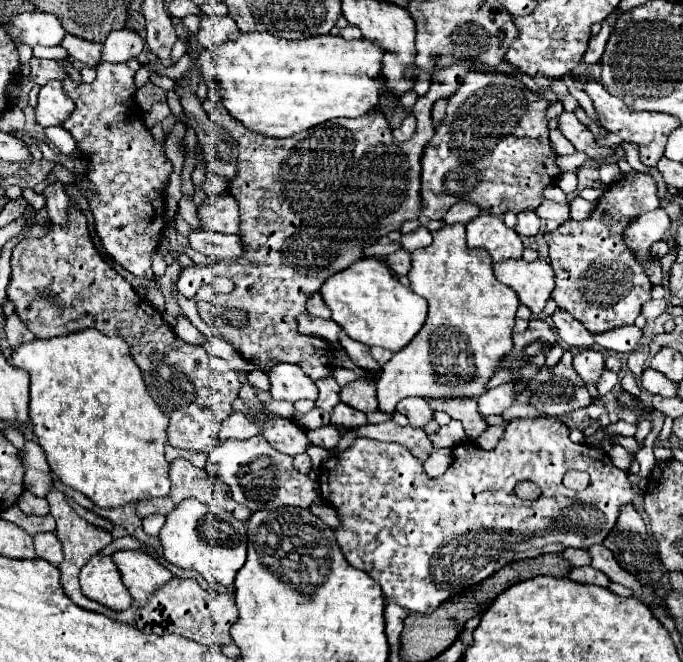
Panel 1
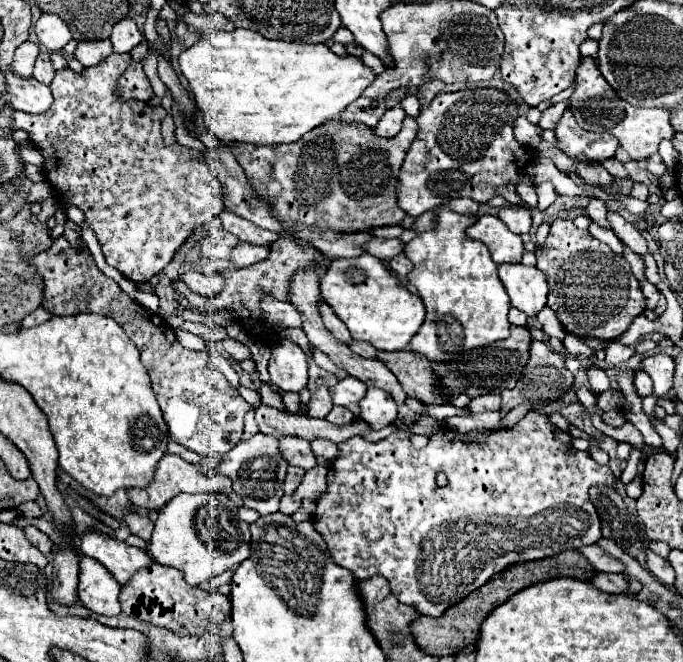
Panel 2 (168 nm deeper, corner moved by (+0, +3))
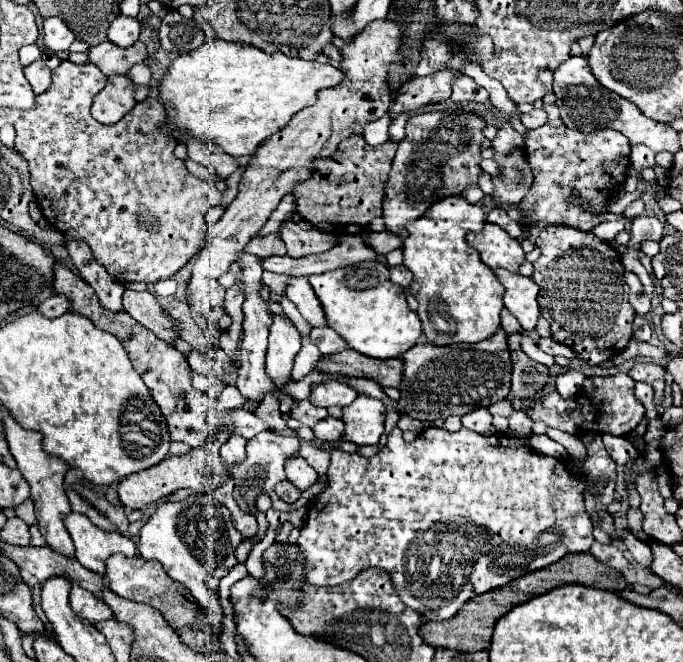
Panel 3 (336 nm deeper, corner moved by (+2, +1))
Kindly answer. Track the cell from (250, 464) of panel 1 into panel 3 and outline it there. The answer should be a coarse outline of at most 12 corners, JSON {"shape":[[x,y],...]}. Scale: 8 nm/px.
{"shape":[[264,431],[248,441],[234,483],[248,505],[286,479],[298,437]]}

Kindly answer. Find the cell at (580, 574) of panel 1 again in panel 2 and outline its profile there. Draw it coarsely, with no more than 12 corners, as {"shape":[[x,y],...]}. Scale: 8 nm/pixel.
{"shape":[[594,573],[590,583],[606,593],[624,593],[620,573]]}

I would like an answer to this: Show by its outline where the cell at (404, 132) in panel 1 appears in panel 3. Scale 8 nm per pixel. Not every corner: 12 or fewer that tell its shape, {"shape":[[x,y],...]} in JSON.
{"shape":[[390,117],[366,123],[362,137],[368,145],[386,143]]}

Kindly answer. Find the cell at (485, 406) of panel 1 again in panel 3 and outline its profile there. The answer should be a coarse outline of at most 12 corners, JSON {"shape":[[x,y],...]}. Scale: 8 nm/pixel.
{"shape":[[486,407],[462,417],[462,425],[480,435],[494,435]]}

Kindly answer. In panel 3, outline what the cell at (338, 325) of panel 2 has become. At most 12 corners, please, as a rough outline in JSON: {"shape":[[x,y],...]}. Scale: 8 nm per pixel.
{"shape":[[306,277],[288,279],[284,295],[312,327],[326,325]]}

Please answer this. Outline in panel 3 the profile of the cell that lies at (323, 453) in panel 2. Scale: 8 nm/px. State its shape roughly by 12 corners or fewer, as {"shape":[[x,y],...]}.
{"shape":[[300,441],[300,455],[326,475],[330,451]]}

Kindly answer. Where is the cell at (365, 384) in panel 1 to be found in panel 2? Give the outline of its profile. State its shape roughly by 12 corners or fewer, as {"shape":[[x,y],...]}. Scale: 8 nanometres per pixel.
{"shape":[[348,375],[330,395],[336,405],[360,403],[368,387]]}

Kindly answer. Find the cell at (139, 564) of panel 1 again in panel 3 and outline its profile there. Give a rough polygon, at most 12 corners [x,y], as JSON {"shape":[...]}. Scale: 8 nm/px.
{"shape":[[86,515],[64,517],[78,563],[104,575],[114,553],[136,555],[132,539],[102,531]]}

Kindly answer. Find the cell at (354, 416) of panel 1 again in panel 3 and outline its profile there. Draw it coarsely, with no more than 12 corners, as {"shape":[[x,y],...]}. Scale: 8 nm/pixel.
{"shape":[[326,417],[312,431],[320,441],[342,437],[342,419]]}

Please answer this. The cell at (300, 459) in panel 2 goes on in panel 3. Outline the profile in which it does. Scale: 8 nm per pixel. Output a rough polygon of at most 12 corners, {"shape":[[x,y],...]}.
{"shape":[[302,457],[288,459],[286,479],[300,491],[318,475]]}

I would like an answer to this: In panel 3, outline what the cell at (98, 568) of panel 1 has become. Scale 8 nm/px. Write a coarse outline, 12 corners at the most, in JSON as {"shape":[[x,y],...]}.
{"shape":[[82,587],[70,589],[70,607],[92,623],[114,617]]}

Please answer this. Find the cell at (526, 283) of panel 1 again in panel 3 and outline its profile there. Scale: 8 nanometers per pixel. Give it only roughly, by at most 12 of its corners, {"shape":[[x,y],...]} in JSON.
{"shape":[[494,269],[504,285],[504,307],[534,331],[540,315],[538,285],[506,269]]}

